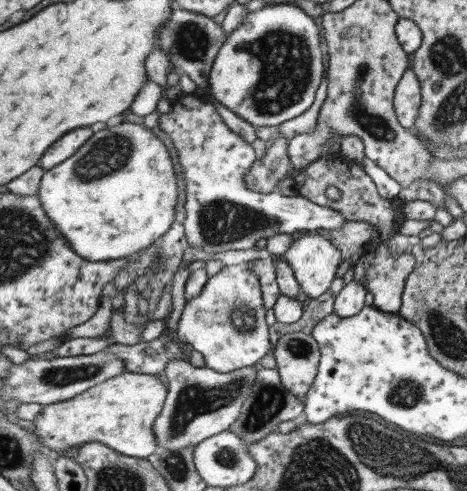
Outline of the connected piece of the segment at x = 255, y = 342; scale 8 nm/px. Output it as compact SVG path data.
M242 262L236 265L224 266L222 270L218 271L214 276L209 277L208 283L202 288L202 291L195 297L192 297L189 301L186 301L186 305L184 305L184 311L182 311L182 315L180 315L180 321L178 321L178 327L174 329L174 333L172 331L168 331L168 334L162 334L163 337L172 341L178 345L188 344L192 345L192 347L203 354L206 361L206 367L216 371L217 373L231 373L238 369L255 366L258 364L263 357L270 352L270 335L269 335L269 326L267 325L267 310L263 305L262 298L262 290L260 290L260 280L258 280L258 274L254 274L254 270L252 270L252 264L250 262Z

